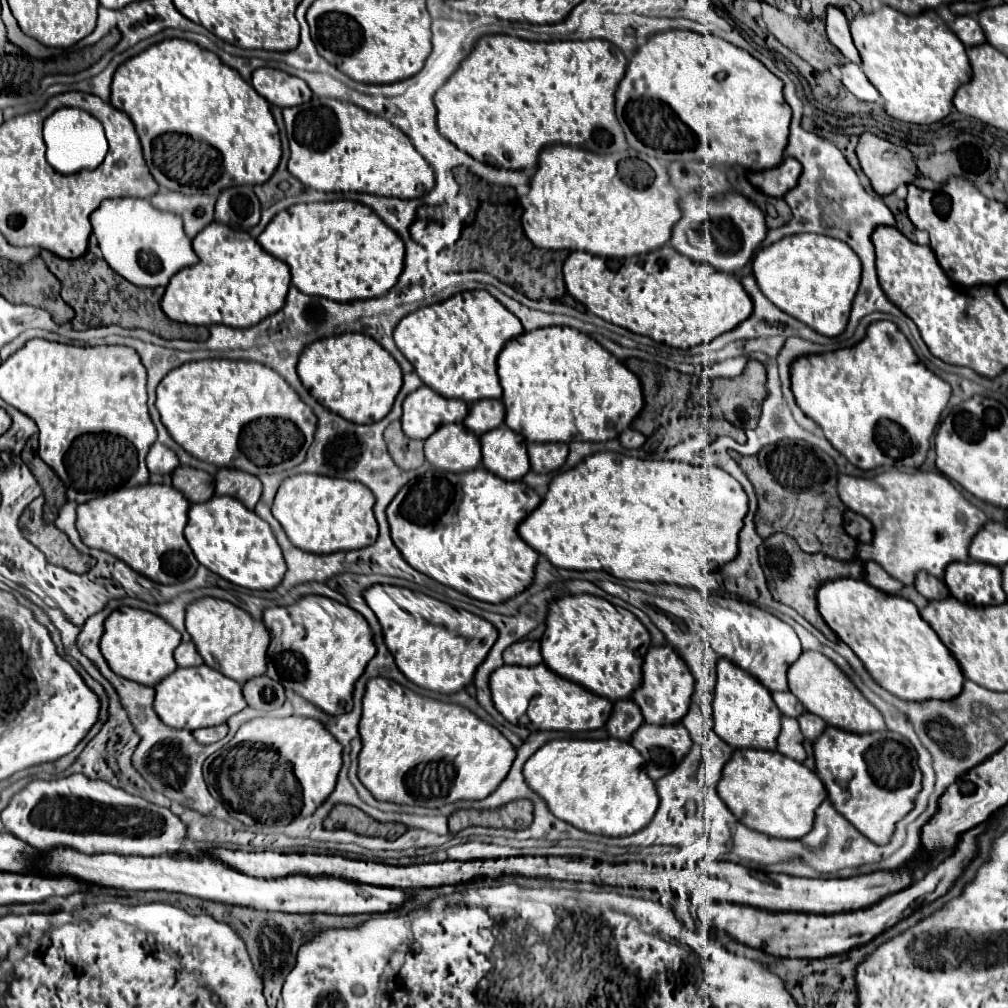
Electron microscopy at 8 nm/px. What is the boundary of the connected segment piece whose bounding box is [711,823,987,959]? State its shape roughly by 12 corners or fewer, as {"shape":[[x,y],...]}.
{"shape":[[981,823],[919,881],[859,911],[711,907],[713,927],[777,957],[865,945],[941,897],[975,855]]}

